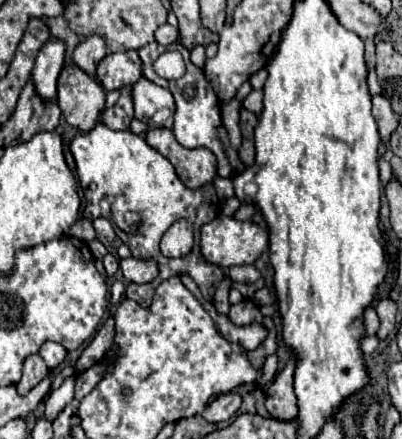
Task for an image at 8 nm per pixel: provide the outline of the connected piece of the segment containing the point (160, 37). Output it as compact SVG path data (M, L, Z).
M166 23L166 25L162 25L162 27L156 29L156 41L158 41L160 45L170 45L170 43L174 43L176 39L178 39L178 31L176 31L170 23Z

